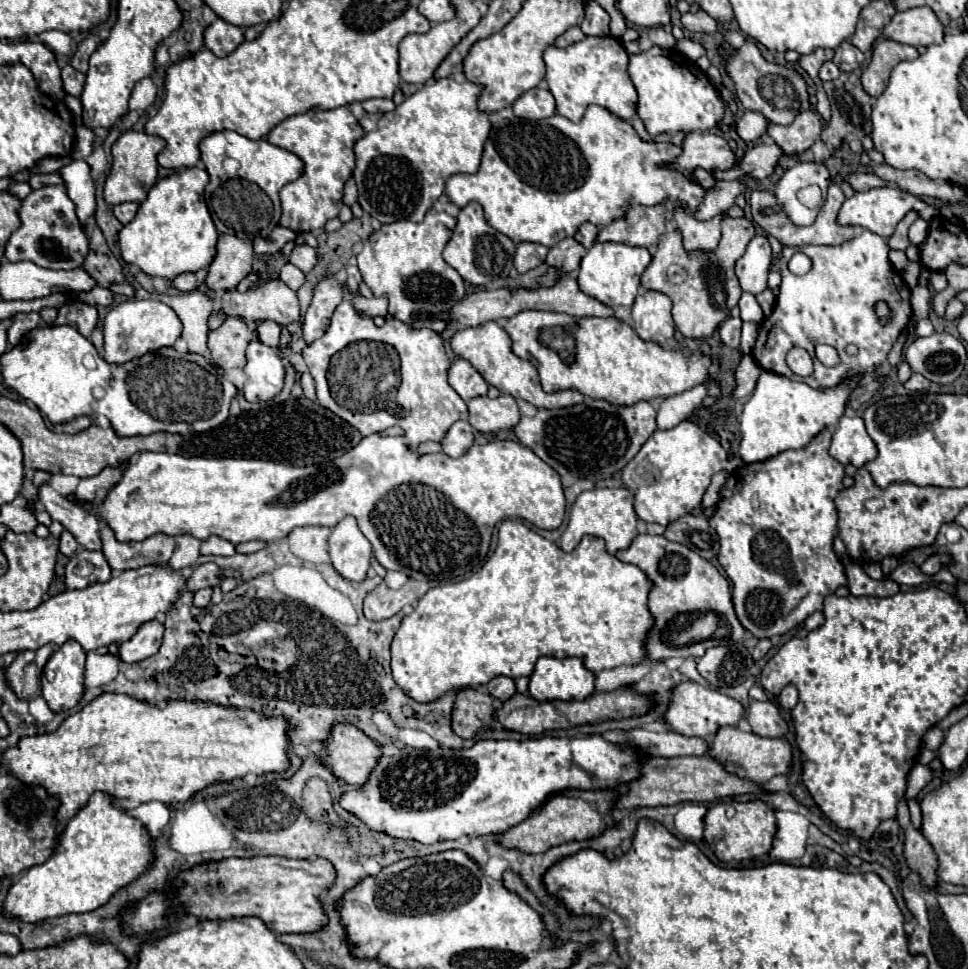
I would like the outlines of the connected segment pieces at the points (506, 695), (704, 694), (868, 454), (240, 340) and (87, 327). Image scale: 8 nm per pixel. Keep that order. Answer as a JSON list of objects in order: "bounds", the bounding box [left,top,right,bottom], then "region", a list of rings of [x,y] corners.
[{"bounds":[486,677,516,701],"region":[[[494,677],[488,685],[486,685],[486,691],[498,699],[498,701],[506,701],[510,699],[514,693],[516,693],[516,687],[514,687],[514,679],[510,677]]]},{"bounds":[662,681,744,739],"region":[[[682,681],[670,689],[670,703],[662,715],[662,721],[674,733],[708,739],[710,735],[714,735],[724,725],[738,725],[742,715],[744,715],[744,707],[736,699],[732,699],[724,693],[718,693],[716,689],[702,687],[694,681]]]},{"bounds":[830,415,878,467],"region":[[[842,415],[832,437],[830,455],[842,465],[852,463],[854,467],[864,467],[878,455],[878,447],[866,431],[862,417]]]},{"bounds":[208,317,252,369],"region":[[[226,317],[226,321],[208,335],[208,349],[214,365],[222,369],[234,369],[246,365],[246,345],[252,339],[252,331],[242,319]]]},{"bounds":[54,301,98,337],"region":[[[70,301],[58,309],[58,317],[54,325],[72,325],[76,331],[80,331],[84,337],[90,337],[98,323],[96,307],[82,303],[82,301]]]}]

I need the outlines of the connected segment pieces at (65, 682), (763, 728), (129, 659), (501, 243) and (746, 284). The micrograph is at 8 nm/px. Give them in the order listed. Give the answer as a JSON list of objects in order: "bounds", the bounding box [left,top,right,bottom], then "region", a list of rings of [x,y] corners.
[{"bounds":[40,639,86,713],"region":[[[68,639],[48,659],[40,685],[42,697],[54,713],[72,709],[80,701],[84,693],[84,659],[86,653],[74,639]]]},{"bounds":[746,699,788,737],"region":[[[752,699],[746,709],[746,719],[752,727],[752,733],[762,737],[782,737],[788,731],[788,725],[782,719],[778,705],[772,701],[762,703]]]},{"bounds":[118,619,164,663],"region":[[[154,619],[152,623],[144,623],[144,627],[140,627],[140,631],[136,631],[136,635],[128,643],[124,641],[120,645],[118,657],[126,663],[136,663],[146,657],[152,657],[160,649],[162,635],[164,635],[164,625],[160,621]]]},{"bounds":[444,203,514,287],"region":[[[468,203],[460,209],[456,217],[456,227],[450,237],[450,241],[444,247],[444,261],[454,267],[464,281],[470,281],[478,287],[502,287],[506,279],[510,277],[510,271],[514,267],[514,243],[502,235],[500,231],[492,229],[486,219],[484,211],[478,203]]]},{"bounds":[736,235,772,295],"region":[[[754,235],[746,247],[746,253],[736,261],[736,277],[740,281],[742,291],[752,295],[764,291],[768,267],[772,259],[772,249],[766,235]]]}]

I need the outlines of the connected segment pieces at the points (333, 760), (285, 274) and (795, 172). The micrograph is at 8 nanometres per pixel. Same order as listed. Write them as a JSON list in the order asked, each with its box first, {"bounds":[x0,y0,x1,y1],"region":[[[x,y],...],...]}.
[{"bounds":[320,723,380,785],"region":[[[334,723],[330,729],[330,739],[324,741],[324,757],[320,757],[322,763],[328,763],[328,769],[338,781],[350,783],[350,785],[362,785],[370,771],[374,769],[376,761],[380,759],[380,745],[374,743],[370,737],[366,737],[360,729],[356,729],[350,723]]]},{"bounds":[278,263,304,291],"region":[[[286,263],[282,269],[280,269],[280,275],[278,275],[292,291],[296,291],[302,283],[304,283],[304,273],[298,269],[298,267],[294,267],[292,263]]]},{"bounds":[774,161,830,225],"region":[[[802,161],[798,165],[794,165],[792,169],[788,169],[782,179],[774,185],[774,195],[780,201],[782,211],[790,217],[790,221],[794,225],[812,225],[816,221],[818,211],[822,209],[825,201],[822,202],[816,209],[808,209],[796,197],[796,193],[806,187],[806,185],[820,185],[822,195],[826,195],[826,187],[830,185],[830,173],[826,169],[824,163],[812,163],[812,161]]]}]

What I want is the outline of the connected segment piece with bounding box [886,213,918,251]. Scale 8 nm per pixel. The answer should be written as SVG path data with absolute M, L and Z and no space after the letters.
M908 213L898 225L896 225L896 231L886 239L886 243L888 243L888 249L906 249L910 243L908 243L908 227L914 223L918 219L918 215L916 213Z

